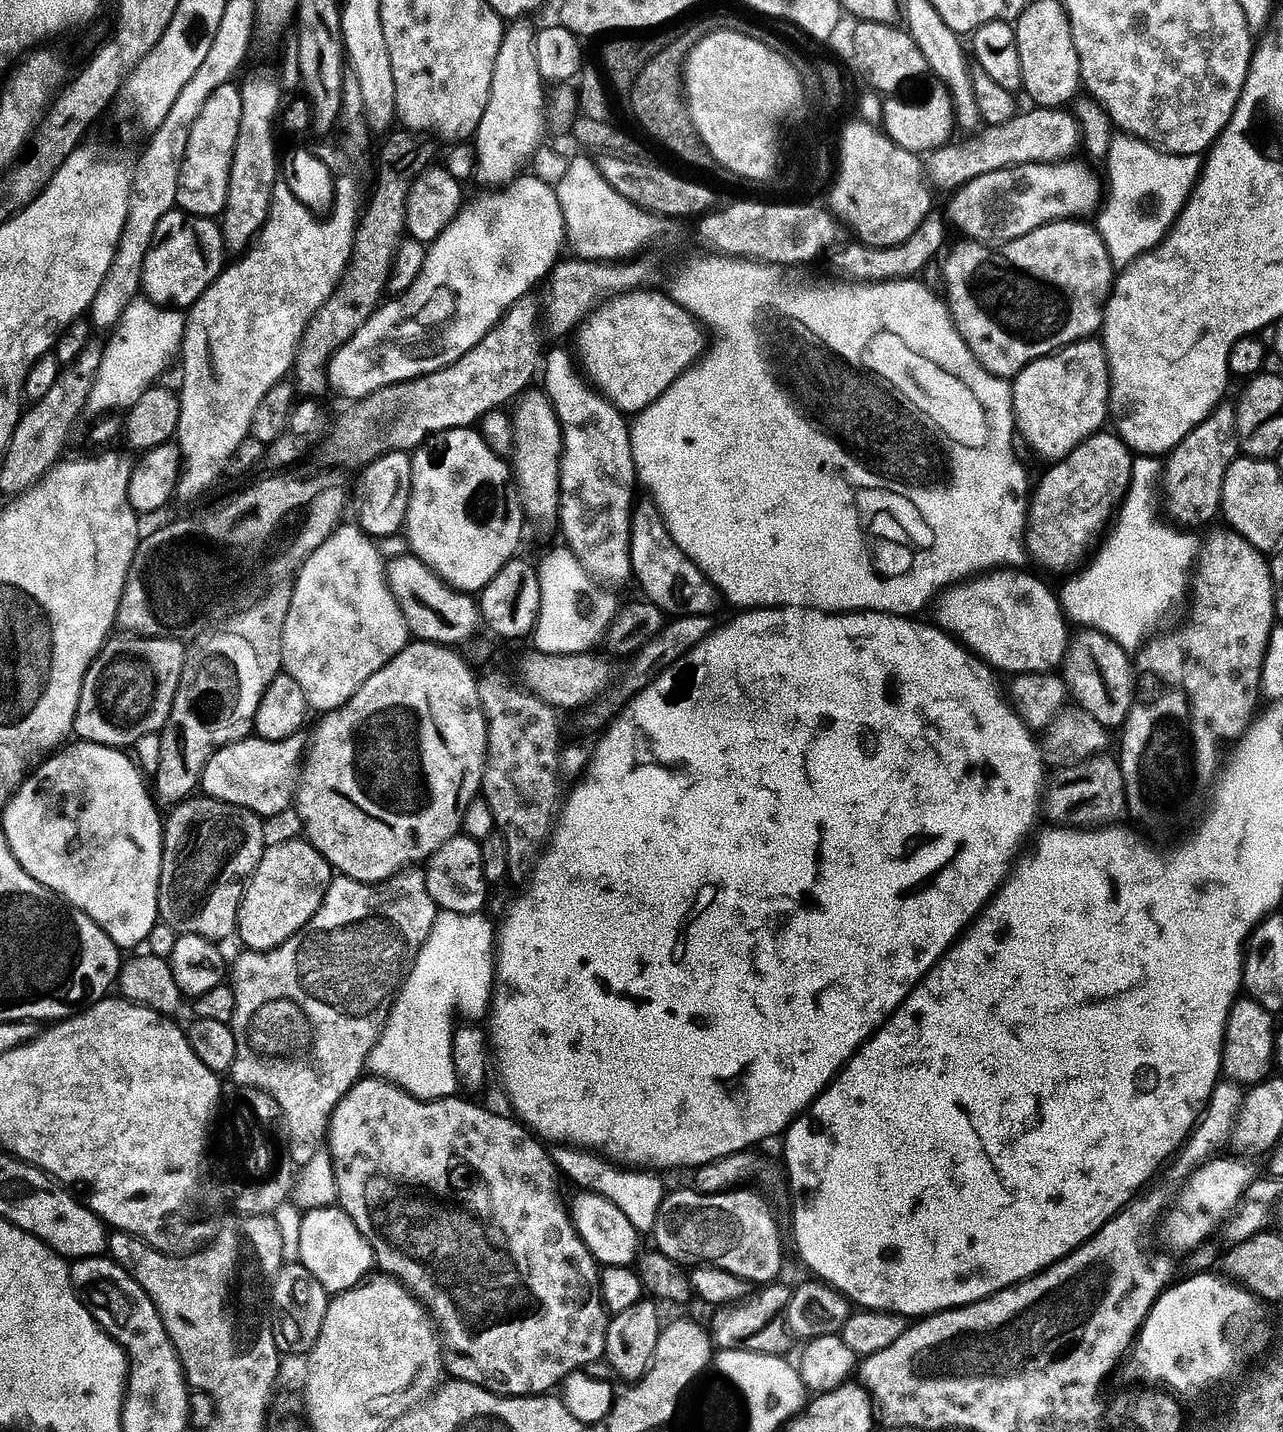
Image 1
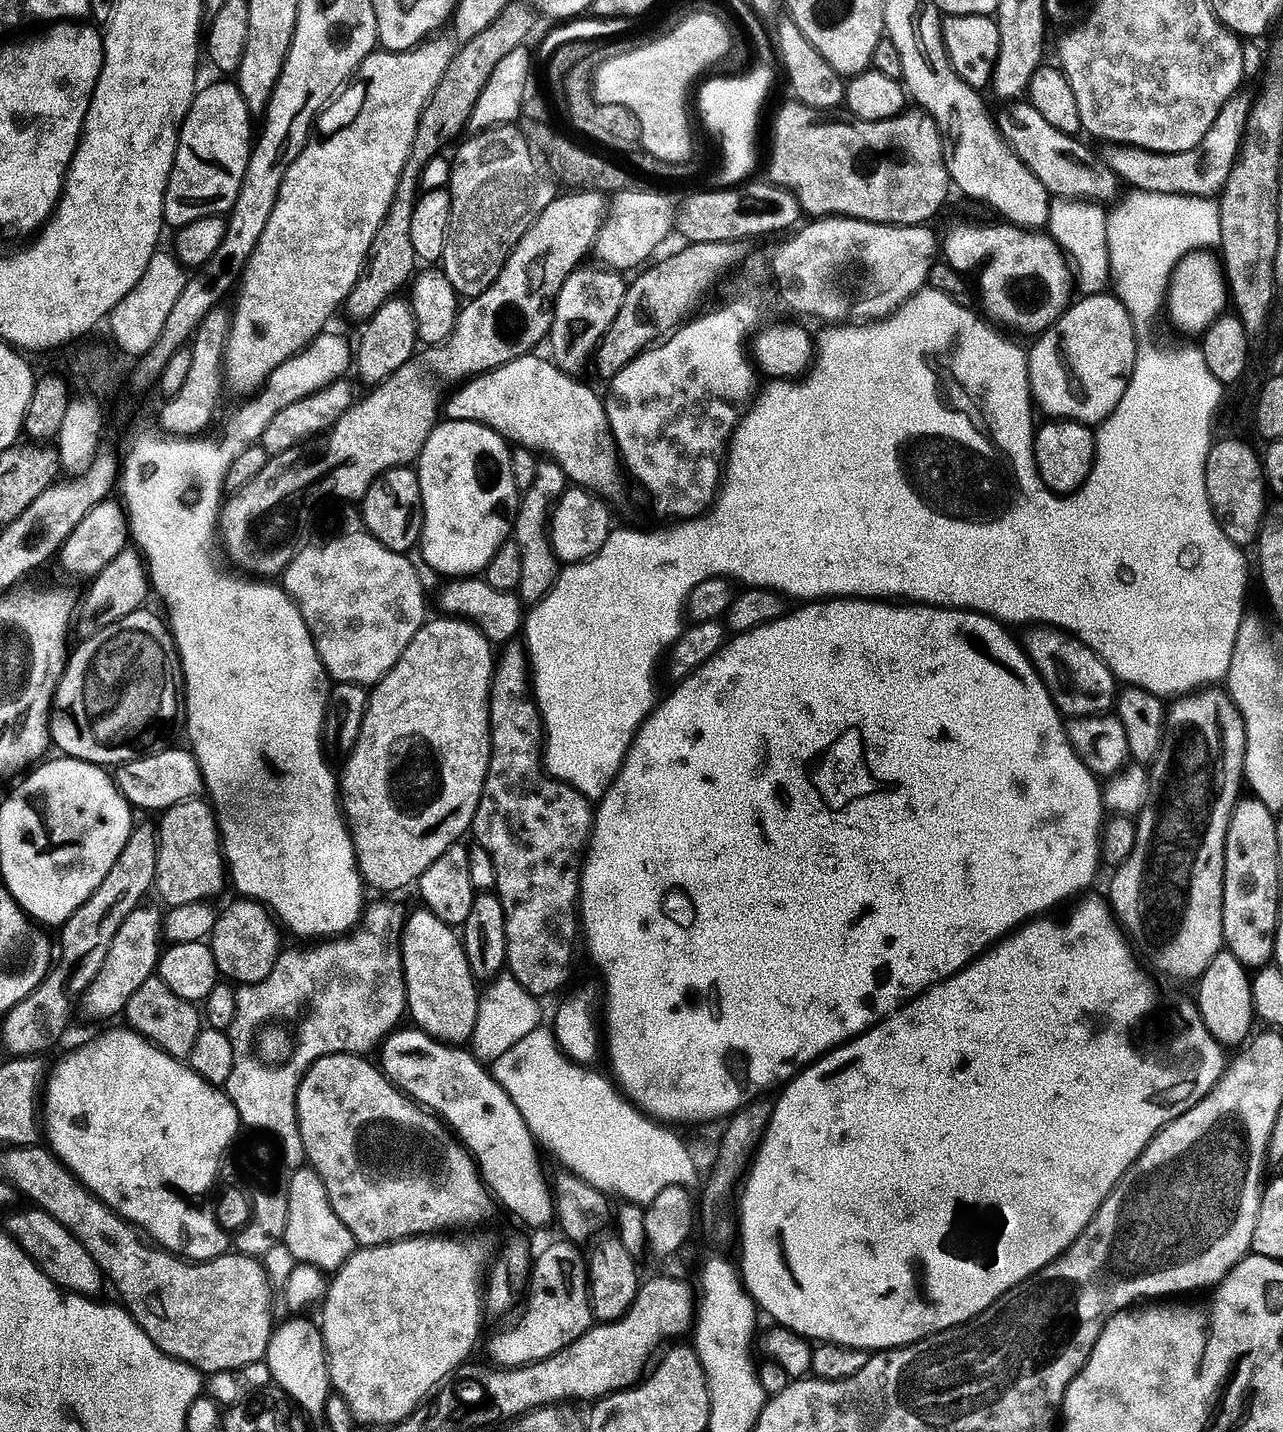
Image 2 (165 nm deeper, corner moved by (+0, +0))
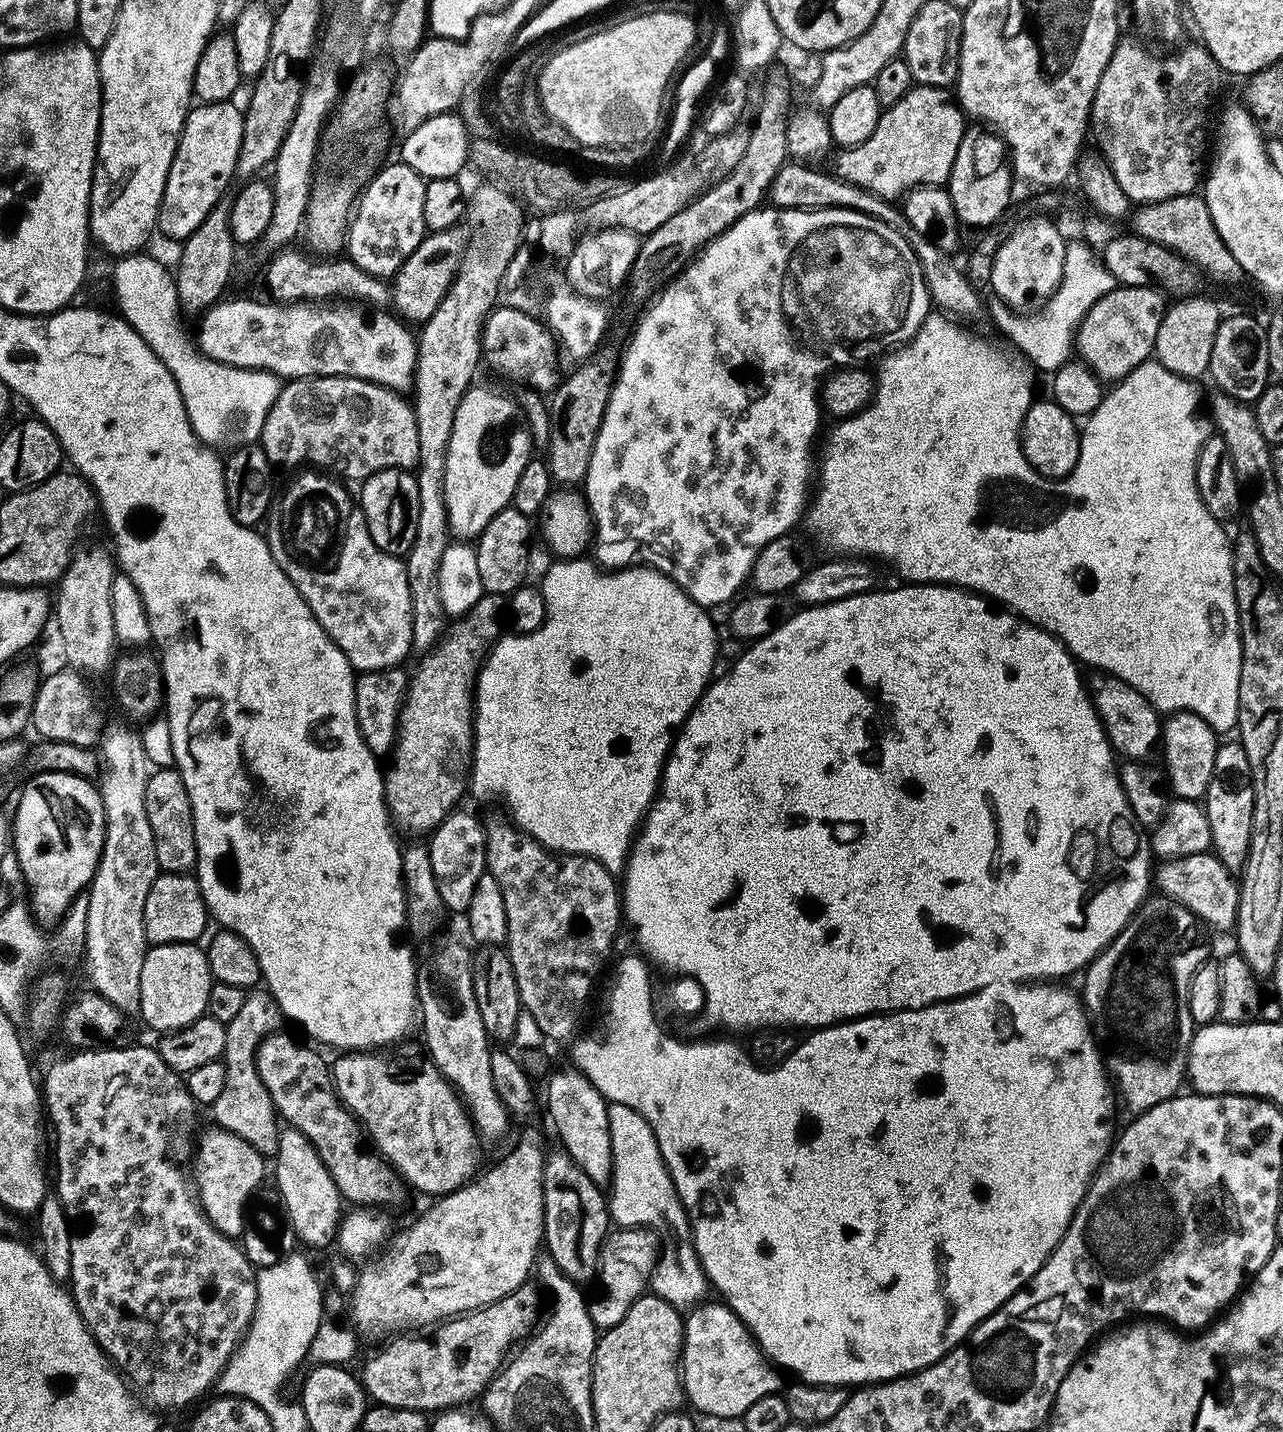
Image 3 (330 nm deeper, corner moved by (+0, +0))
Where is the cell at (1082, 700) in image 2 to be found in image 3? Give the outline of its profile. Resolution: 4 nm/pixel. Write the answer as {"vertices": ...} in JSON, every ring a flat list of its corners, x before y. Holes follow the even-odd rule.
{"vertices":[[1096,674,1093,677,1093,680,1090,680,1092,705,1104,724,1108,741,1112,743,1113,752,1117,757,1128,762,1147,761,1147,756,1155,748,1157,751,1162,744,1161,713,1156,711,1156,707,1145,696,1138,694,1138,690,1134,690,1117,676]]}

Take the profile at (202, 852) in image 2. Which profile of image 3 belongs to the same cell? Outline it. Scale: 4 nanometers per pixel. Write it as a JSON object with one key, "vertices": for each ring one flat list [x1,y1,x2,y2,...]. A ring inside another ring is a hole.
{"vertices":[[153,771,146,786,146,814,150,814,150,827,154,830,154,846,158,846,161,873,191,873,198,858,198,838,194,830,194,810,190,794,179,771]]}

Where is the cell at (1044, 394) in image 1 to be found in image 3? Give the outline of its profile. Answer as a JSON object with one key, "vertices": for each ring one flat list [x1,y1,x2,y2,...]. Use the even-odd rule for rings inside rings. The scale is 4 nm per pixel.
{"vertices":[[1117,287,1080,323,1074,345,1079,359,1101,382,1125,380,1135,368,1141,368,1155,357,1158,332,1169,307,1165,293,1155,287]]}

